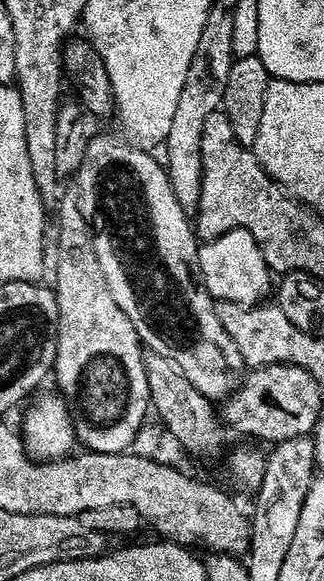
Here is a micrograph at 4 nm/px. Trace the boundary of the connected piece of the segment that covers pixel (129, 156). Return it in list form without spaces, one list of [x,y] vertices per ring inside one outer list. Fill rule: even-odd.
[[[95,136],[91,145],[85,150],[85,160],[81,162],[77,173],[77,181],[79,180],[79,188],[77,187],[77,195],[81,202],[81,214],[85,214],[85,222],[88,230],[91,231],[91,241],[95,247],[97,254],[97,262],[101,262],[101,274],[105,274],[105,282],[109,282],[109,290],[113,294],[113,298],[117,302],[117,306],[129,318],[129,322],[133,322],[133,326],[137,330],[140,341],[154,355],[165,358],[169,362],[173,362],[175,367],[179,369],[181,374],[185,374],[185,378],[189,378],[189,382],[193,382],[193,386],[197,386],[197,390],[201,394],[205,394],[205,398],[212,402],[226,401],[228,396],[239,389],[241,383],[241,375],[239,371],[245,368],[243,359],[241,358],[241,350],[237,350],[237,342],[233,342],[233,338],[229,338],[229,334],[225,330],[225,326],[221,326],[221,318],[216,301],[212,300],[206,288],[203,287],[200,277],[197,275],[199,262],[200,241],[197,239],[196,229],[189,221],[189,214],[184,211],[183,207],[177,202],[177,194],[173,194],[173,186],[171,180],[167,176],[167,169],[162,163],[159,164],[154,160],[150,151],[134,146],[128,146],[126,143],[118,144],[115,140],[110,140],[107,136]]]

